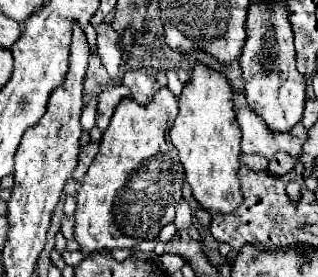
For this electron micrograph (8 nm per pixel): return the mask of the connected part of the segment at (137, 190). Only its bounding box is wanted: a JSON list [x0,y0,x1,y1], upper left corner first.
[75,87,185,253]

